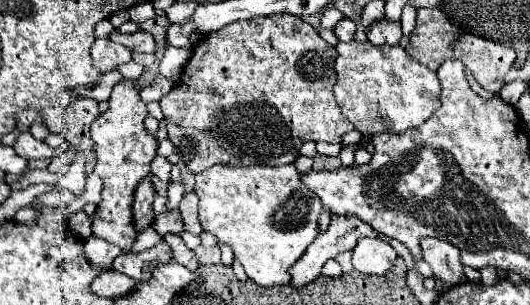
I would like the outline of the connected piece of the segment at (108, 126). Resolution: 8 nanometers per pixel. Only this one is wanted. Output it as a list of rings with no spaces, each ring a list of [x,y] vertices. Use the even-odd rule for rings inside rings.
[[[121,81],[111,93],[109,109],[91,123],[91,139],[95,141],[93,173],[103,181],[103,199],[97,205],[95,215],[91,217],[91,229],[95,237],[117,245],[125,253],[131,253],[131,247],[137,239],[137,229],[131,217],[135,189],[149,175],[149,165],[157,157],[159,149],[157,137],[151,135],[143,125],[145,117],[147,107],[139,97],[135,81]]]

